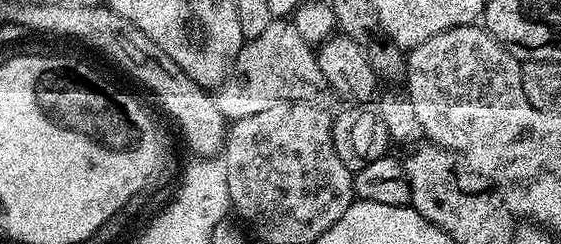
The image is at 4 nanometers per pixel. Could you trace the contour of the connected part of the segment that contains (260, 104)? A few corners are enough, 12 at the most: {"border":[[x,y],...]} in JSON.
{"border":[[291,21],[244,42],[214,92],[227,121],[329,88]]}

